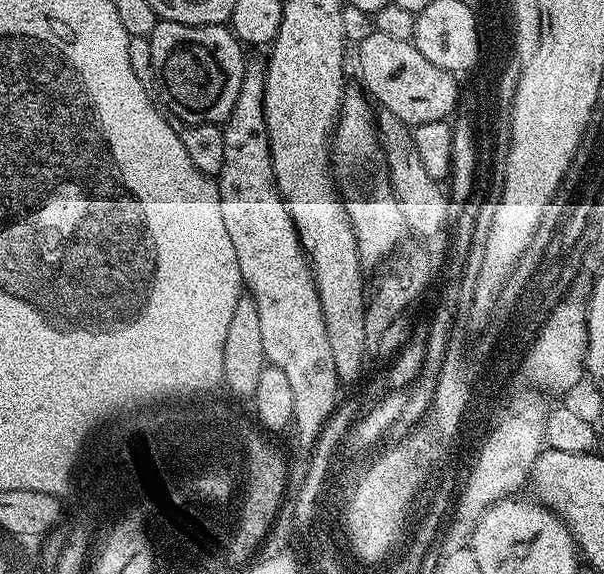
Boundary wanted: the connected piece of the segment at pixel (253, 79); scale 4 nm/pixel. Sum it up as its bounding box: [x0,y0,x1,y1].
[216,67,340,447]

